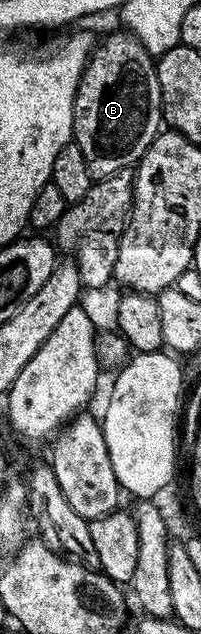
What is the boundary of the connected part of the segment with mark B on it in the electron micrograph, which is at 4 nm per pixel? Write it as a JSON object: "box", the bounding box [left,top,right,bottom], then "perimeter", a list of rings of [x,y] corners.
{"box":[73,31,163,178],"perimeter":[[[120,31],[111,33],[102,44],[100,41],[99,46],[94,47],[75,94],[73,140],[79,150],[83,150],[83,158],[87,158],[87,170],[91,170],[95,178],[132,169],[163,128],[159,78],[154,57],[149,55],[132,32]]]}

